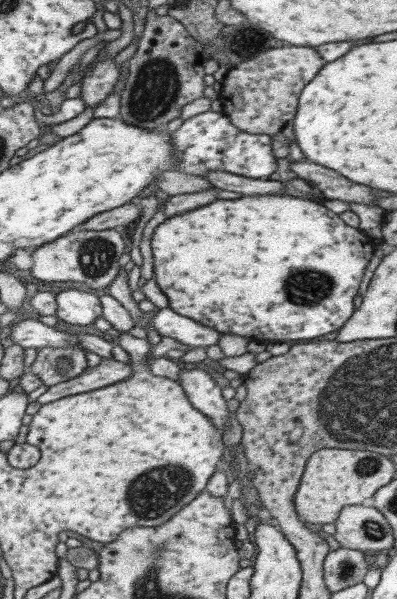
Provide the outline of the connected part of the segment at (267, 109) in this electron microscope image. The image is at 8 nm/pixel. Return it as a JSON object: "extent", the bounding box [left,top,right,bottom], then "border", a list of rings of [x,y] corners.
{"extent":[217,45,323,137],"border":[[[283,45],[234,65],[220,83],[217,99],[221,112],[240,131],[269,137],[279,133],[295,115],[302,87],[323,67],[323,60],[314,47]]]}

